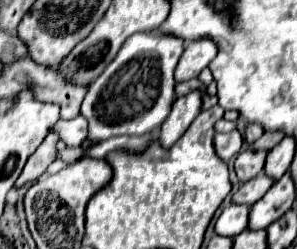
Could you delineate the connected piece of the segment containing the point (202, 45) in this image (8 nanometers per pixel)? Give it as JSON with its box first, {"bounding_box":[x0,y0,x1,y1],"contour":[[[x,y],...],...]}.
{"bounding_box":[176,40,216,82],"contour":[[[194,40],[186,44],[186,50],[176,68],[176,82],[198,78],[198,74],[216,58],[216,46],[210,40]]]}

